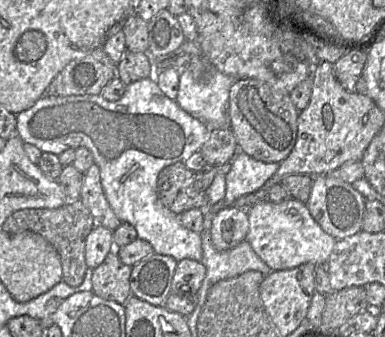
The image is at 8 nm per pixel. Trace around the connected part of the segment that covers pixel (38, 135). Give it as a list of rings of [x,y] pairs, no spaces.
[[[209,64],[208,68],[211,72],[204,73],[202,79],[194,78],[192,72],[188,67],[181,68],[179,91],[175,100],[168,98],[159,88],[154,77],[140,79],[129,84],[126,88],[124,95],[117,101],[108,101],[100,94],[98,95],[70,95],[70,96],[54,96],[45,94],[39,98],[34,105],[30,108],[16,114],[16,134],[22,139],[23,142],[33,144],[43,152],[54,153],[60,155],[67,149],[76,150],[79,147],[87,148],[93,155],[95,164],[100,169],[101,184],[104,194],[109,202],[112,210],[122,223],[132,225],[136,231],[139,239],[147,241],[153,248],[155,254],[165,255],[174,258],[177,262],[183,259],[191,259],[201,262],[203,258],[201,235],[185,228],[179,220],[180,215],[176,215],[165,208],[160,202],[157,195],[157,178],[159,173],[167,166],[176,162],[185,162],[196,151],[200,151],[202,145],[209,138],[209,133],[218,129],[231,129],[230,120],[228,120],[228,100],[229,93],[232,85],[239,78],[223,74],[213,69]]]

